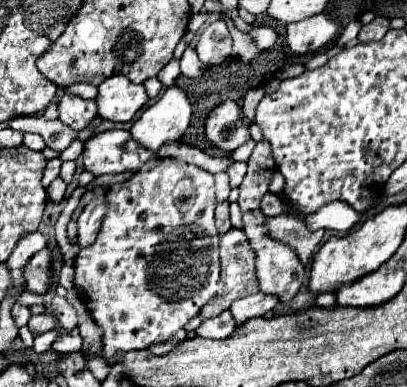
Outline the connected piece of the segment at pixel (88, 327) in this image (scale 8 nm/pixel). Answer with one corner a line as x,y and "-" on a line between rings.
69,290
69,298
67,298
73,308
79,312
79,332
83,338
83,352
87,356
99,356
103,350
103,334
101,328
93,322
93,318
87,314
87,308
83,306
83,302
77,298
75,290

